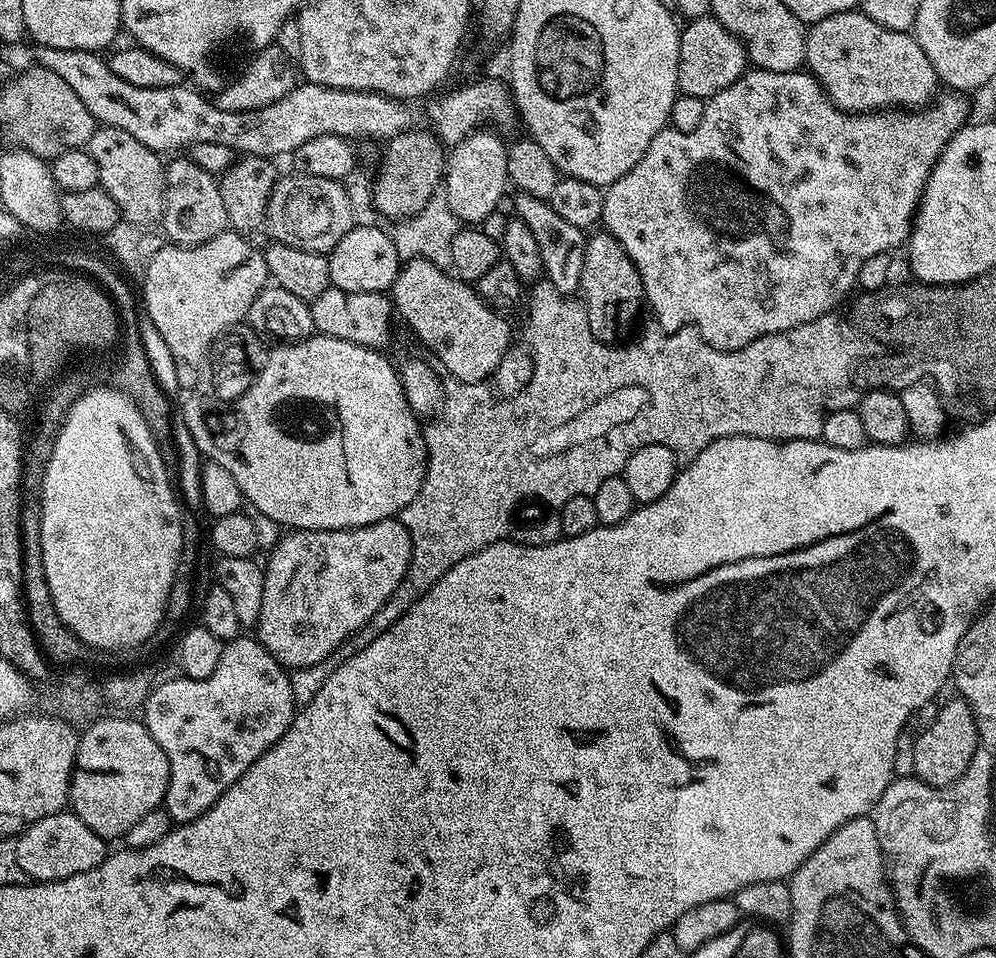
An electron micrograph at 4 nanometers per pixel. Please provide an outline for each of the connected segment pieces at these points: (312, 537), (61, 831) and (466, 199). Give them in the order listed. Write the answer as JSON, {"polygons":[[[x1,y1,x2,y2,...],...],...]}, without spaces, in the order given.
{"polygons":[[[396,518,361,528,292,530,284,535,288,536,277,542,268,564,263,565,262,614,258,614,254,636,278,663,295,670,322,662,382,610,410,566,412,543,408,528]],[[71,810,55,812,41,820,31,821,28,828,20,837,15,837,17,860,19,866,25,872,27,879,32,882,43,882,46,880,65,880,74,878,74,874,82,874,86,870,94,870,110,854,109,845,82,818,78,818,76,813]],[[477,130,462,142,451,145,444,165,442,191,448,200,449,209,460,222,468,226,479,225,486,214,501,207,500,199,504,196,504,187,509,187,506,158,508,149,505,141,500,141,495,131]]]}

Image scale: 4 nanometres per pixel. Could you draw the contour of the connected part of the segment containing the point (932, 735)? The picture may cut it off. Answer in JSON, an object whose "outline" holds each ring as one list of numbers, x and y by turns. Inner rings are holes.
{"outline":[[955,699,943,701,938,710,938,718,934,718,934,722,930,722,930,726,915,737,915,775,932,785,933,788,945,788,947,784,952,784,958,778,962,778,962,774,974,758,974,750,980,741,976,715,964,699]]}

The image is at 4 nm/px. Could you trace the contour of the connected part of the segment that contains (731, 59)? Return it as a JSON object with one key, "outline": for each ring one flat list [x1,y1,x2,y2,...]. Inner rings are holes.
{"outline":[[700,16,683,25,678,50,678,89,683,95,707,98,718,94,749,68,750,61,744,43,730,34,726,26,719,24,715,16]]}

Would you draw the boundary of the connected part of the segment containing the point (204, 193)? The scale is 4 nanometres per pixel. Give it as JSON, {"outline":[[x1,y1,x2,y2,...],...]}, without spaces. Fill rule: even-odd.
{"outline":[[191,158,167,161,164,170,164,214,162,225,171,243,176,246,193,248,195,244,210,242,218,234,229,231,226,206,222,203,219,179,211,176]]}

